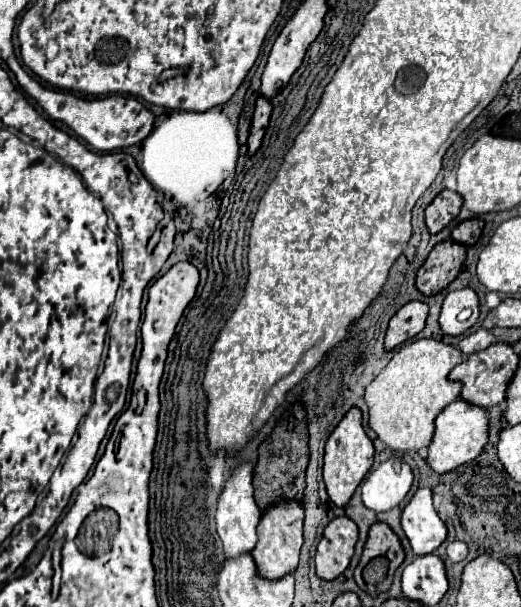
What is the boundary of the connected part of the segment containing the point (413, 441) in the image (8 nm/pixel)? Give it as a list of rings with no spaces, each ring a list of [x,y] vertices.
[[[416,340],[402,344],[388,366],[366,386],[364,402],[368,404],[368,426],[392,450],[418,450],[430,444],[434,434],[434,418],[450,402],[458,400],[462,384],[450,382],[448,374],[462,362],[456,346],[440,340]]]

